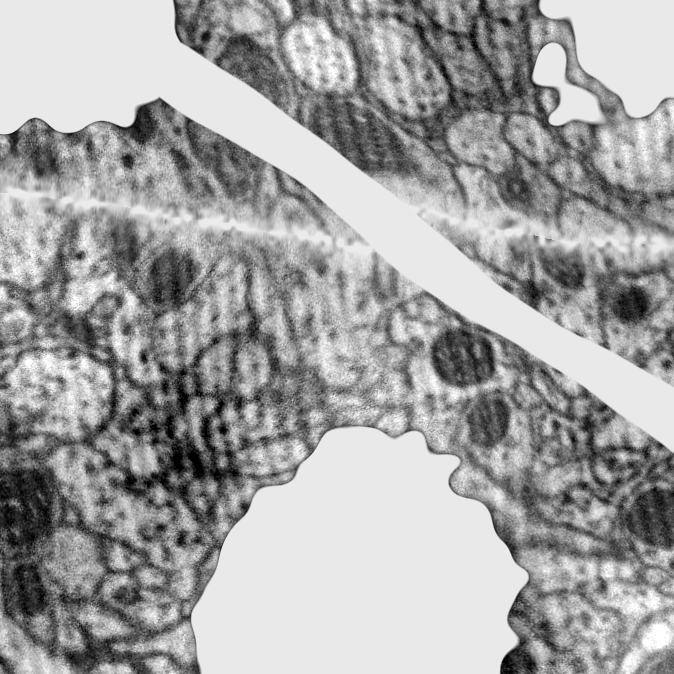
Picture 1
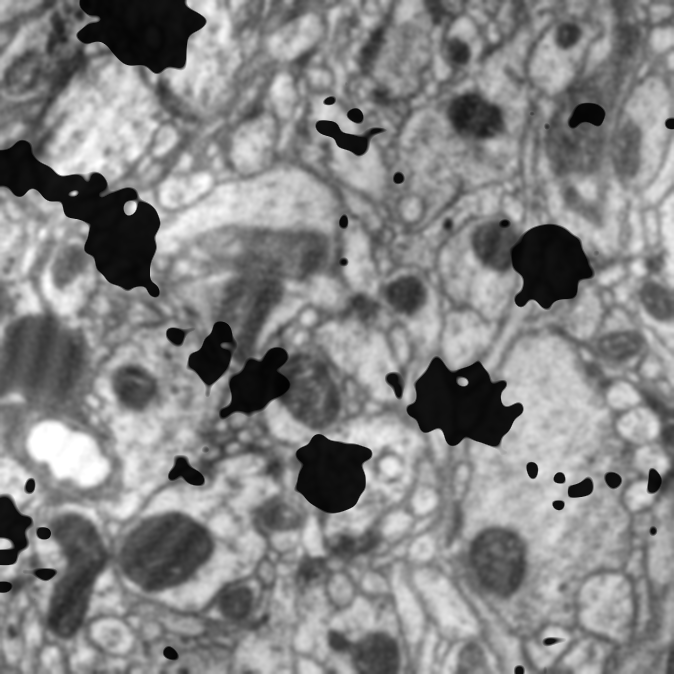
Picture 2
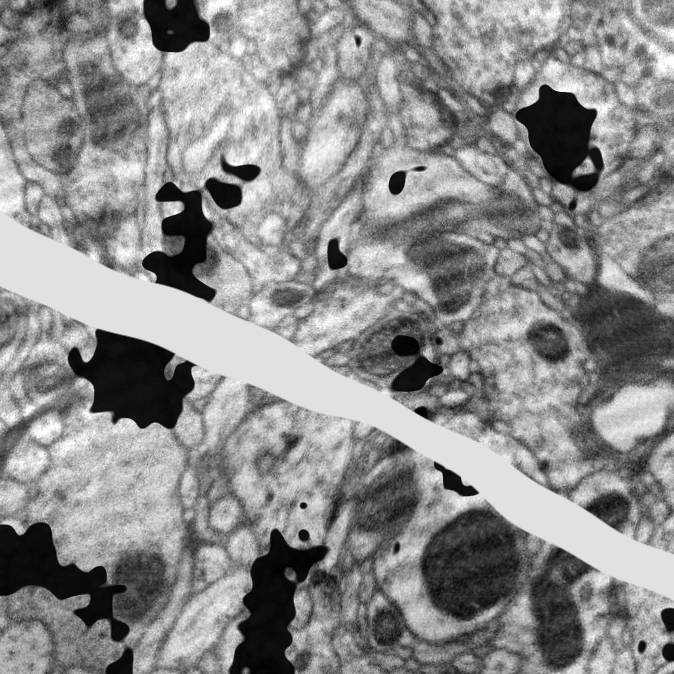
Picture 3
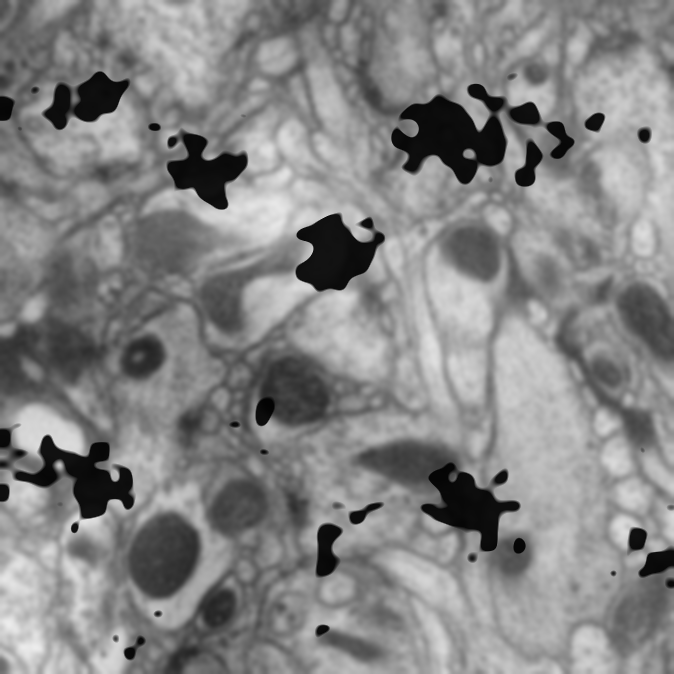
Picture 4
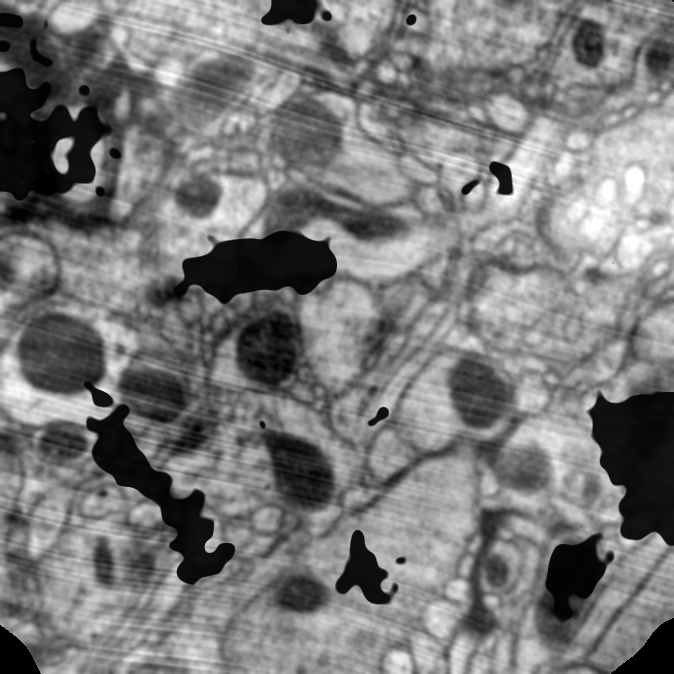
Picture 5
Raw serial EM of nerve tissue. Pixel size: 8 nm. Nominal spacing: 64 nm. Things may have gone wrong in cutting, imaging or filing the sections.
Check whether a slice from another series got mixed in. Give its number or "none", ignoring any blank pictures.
1

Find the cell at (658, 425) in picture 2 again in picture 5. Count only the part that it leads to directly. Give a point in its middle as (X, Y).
(441, 618)

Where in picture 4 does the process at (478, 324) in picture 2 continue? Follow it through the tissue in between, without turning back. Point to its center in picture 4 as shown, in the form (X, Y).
(469, 372)

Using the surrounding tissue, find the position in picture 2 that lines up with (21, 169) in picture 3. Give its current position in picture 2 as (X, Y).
(668, 194)

